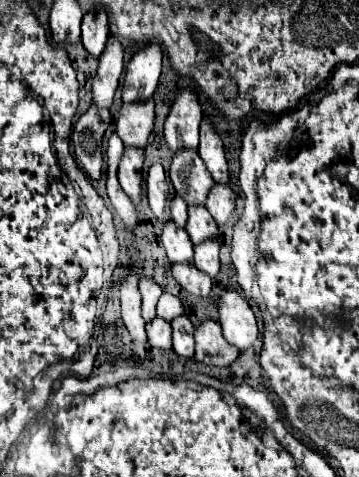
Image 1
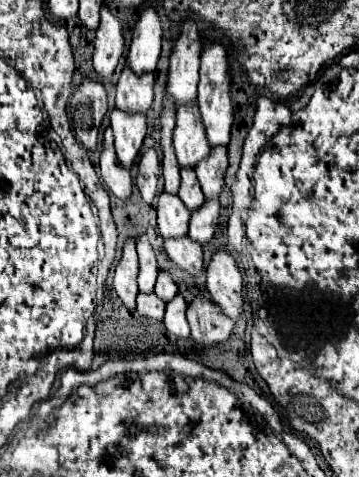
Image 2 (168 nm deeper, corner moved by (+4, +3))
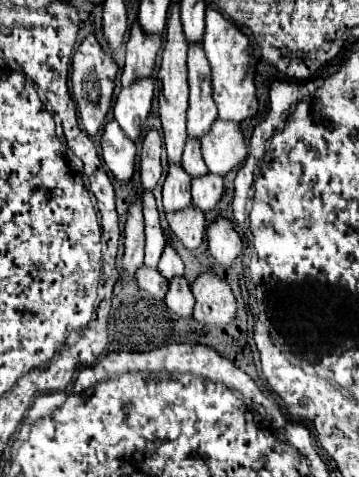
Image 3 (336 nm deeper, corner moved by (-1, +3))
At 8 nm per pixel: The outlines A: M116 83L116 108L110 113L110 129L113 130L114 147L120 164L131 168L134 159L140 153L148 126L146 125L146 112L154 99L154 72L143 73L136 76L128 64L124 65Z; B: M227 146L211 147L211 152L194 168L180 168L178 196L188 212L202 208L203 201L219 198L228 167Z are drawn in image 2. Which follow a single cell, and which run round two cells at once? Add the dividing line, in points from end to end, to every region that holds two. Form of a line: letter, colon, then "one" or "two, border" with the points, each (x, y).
A: two, border (116, 108), (131, 112), (145, 114)
B: two, border (194, 168), (196, 179), (205, 198)

